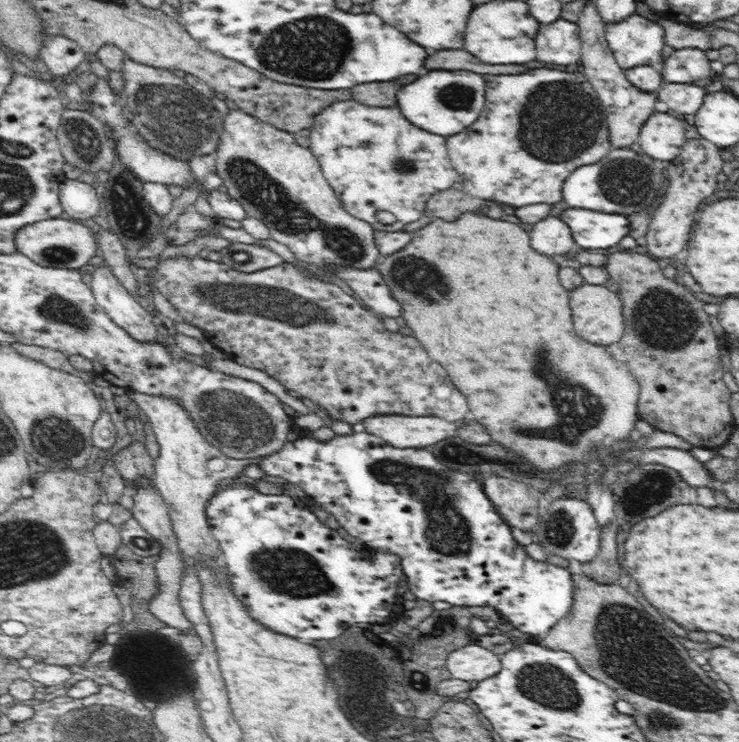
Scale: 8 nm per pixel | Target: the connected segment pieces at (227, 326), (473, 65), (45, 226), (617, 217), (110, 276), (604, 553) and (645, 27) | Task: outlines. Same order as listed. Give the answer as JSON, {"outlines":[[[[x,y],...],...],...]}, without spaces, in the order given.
{"outlines":[[[[175,256],[159,262],[155,270],[151,271],[151,274],[154,276],[155,287],[163,294],[164,298],[184,317],[187,324],[204,332],[205,337],[212,345],[220,351],[230,354],[232,361],[236,361],[245,367],[266,372],[275,380],[278,380],[288,391],[297,392],[302,397],[312,400],[315,405],[322,406],[326,410],[328,419],[342,420],[353,425],[376,415],[435,416],[453,423],[470,418],[468,403],[466,398],[462,396],[462,392],[455,388],[447,372],[426,353],[426,350],[417,339],[402,336],[399,333],[394,334],[394,332],[386,330],[383,322],[376,318],[374,312],[366,310],[358,298],[346,294],[342,287],[340,288],[336,284],[324,282],[314,277],[314,275],[311,275],[312,272],[308,272],[306,268],[283,261],[278,266],[248,273],[234,270],[223,261],[211,261],[198,256],[194,258]]],[[[446,50],[446,52],[434,52],[426,60],[426,68],[430,70],[472,70],[478,74],[498,74],[494,66],[482,64],[480,60],[474,60],[470,52],[466,50]]],[[[66,216],[41,220],[20,228],[14,236],[14,243],[18,252],[48,268],[80,269],[98,252],[92,230],[82,221],[72,220]]],[[[564,210],[558,218],[570,226],[572,236],[580,248],[612,248],[630,234],[630,219],[618,213]]],[[[107,265],[97,266],[91,276],[89,286],[98,307],[106,312],[122,331],[128,332],[132,339],[140,343],[157,340],[158,331],[152,322],[152,316],[134,299],[132,293],[122,286]]],[[[610,521],[601,528],[600,550],[593,561],[582,563],[583,574],[602,584],[616,582],[620,576],[618,562],[618,526]]],[[[639,13],[617,23],[605,23],[605,39],[624,70],[644,65],[658,67],[662,50],[667,45],[664,29]]]]}

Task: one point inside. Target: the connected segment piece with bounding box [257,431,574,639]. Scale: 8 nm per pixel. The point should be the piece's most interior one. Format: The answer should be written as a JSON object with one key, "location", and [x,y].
{"location":[454,546]}

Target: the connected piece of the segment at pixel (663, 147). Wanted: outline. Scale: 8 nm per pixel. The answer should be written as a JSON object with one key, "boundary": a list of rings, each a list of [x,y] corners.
{"boundary":[[[656,112],[656,114],[652,114],[639,132],[636,147],[652,159],[665,162],[674,160],[680,154],[687,140],[686,135],[684,135],[686,134],[686,130],[684,129],[685,122],[681,121],[683,121],[683,118],[675,113],[674,116],[670,116],[667,112]]]}

